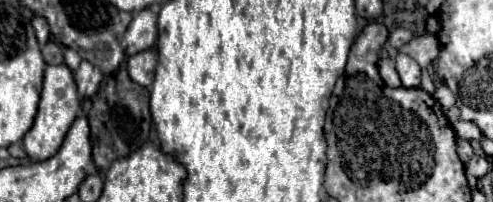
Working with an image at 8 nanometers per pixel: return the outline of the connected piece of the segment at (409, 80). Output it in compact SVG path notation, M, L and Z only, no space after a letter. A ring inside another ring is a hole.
M406 53L396 55L396 69L402 79L404 87L418 87L420 85L420 65Z

